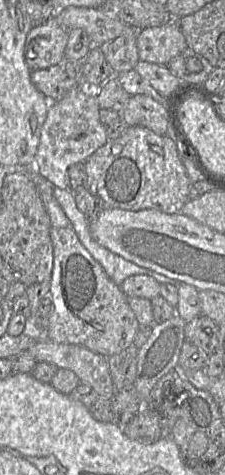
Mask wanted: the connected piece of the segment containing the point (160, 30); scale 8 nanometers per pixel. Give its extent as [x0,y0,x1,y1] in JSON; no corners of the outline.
[137,20,187,65]

